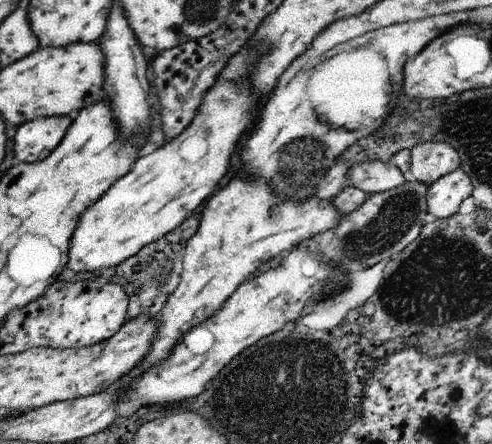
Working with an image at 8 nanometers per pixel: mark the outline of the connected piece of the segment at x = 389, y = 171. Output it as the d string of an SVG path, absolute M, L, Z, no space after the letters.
M381 160L353 164L347 170L347 186L363 190L367 196L389 192L403 182L403 172L397 166Z

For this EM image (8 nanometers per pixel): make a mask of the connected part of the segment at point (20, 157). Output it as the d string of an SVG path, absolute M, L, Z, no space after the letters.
M53 116L53 118L39 118L21 124L15 130L15 160L17 162L37 162L47 158L47 152L61 142L65 128L71 124L69 116Z

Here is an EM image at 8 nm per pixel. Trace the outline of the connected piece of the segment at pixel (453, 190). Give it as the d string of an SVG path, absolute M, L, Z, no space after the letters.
M457 168L451 174L443 176L435 184L429 184L425 200L427 200L427 212L431 212L437 220L445 220L449 216L457 214L459 204L471 196L473 186L467 174Z

